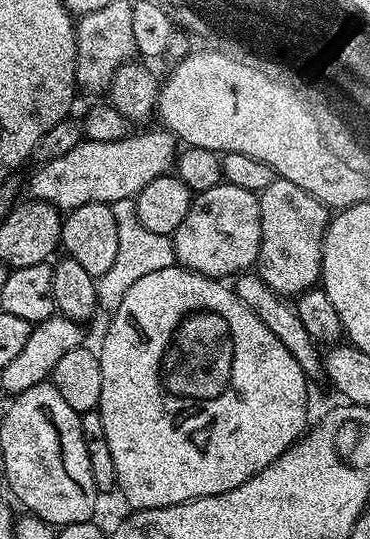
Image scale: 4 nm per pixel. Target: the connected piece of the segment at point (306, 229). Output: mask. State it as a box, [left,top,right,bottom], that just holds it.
[255,178,331,298]

